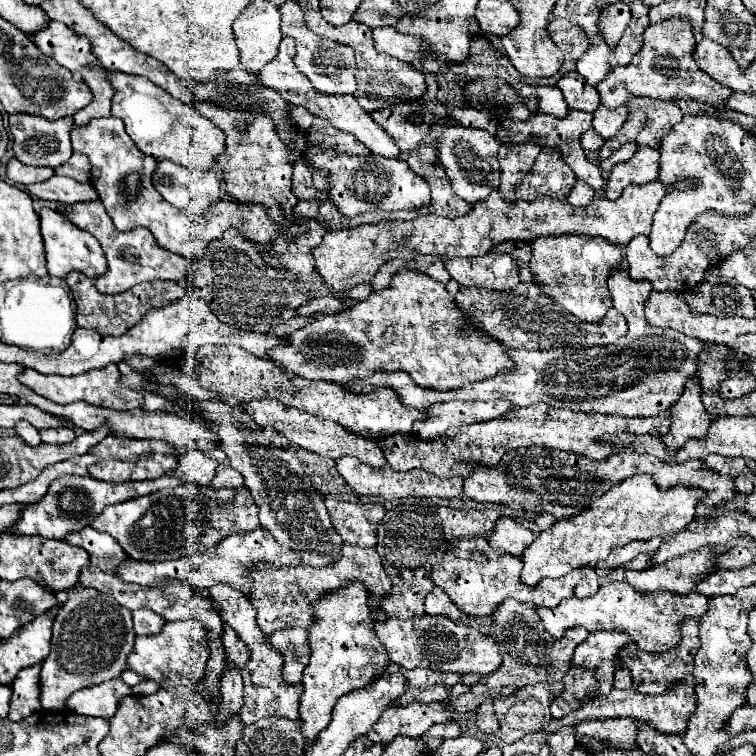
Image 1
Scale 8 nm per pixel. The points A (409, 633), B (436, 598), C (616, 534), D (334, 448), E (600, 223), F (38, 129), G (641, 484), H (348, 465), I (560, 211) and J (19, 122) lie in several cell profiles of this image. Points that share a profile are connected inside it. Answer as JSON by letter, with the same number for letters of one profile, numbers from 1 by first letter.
{"A":1,"B":2,"C":3,"D":4,"E":5,"F":6,"G":3,"H":7,"I":5,"J":6}

